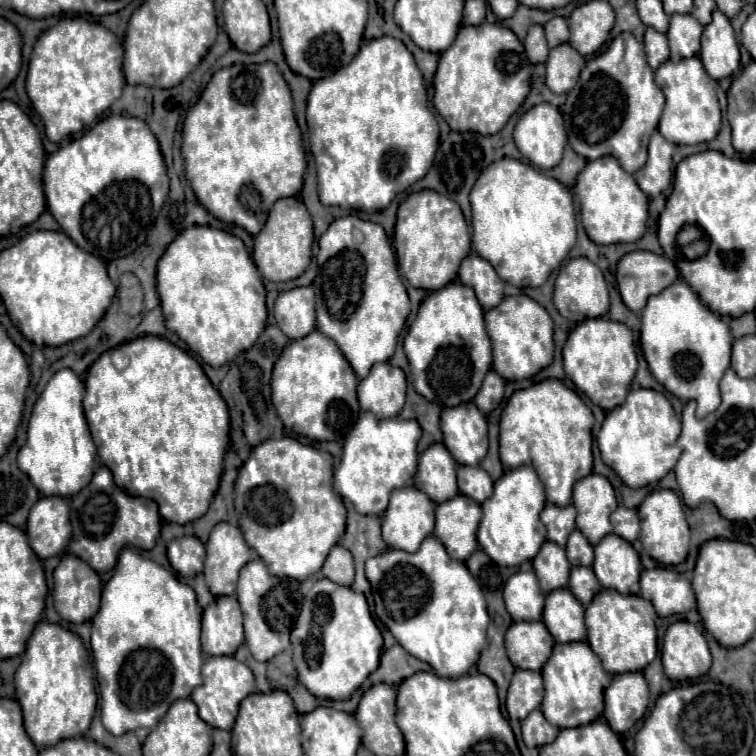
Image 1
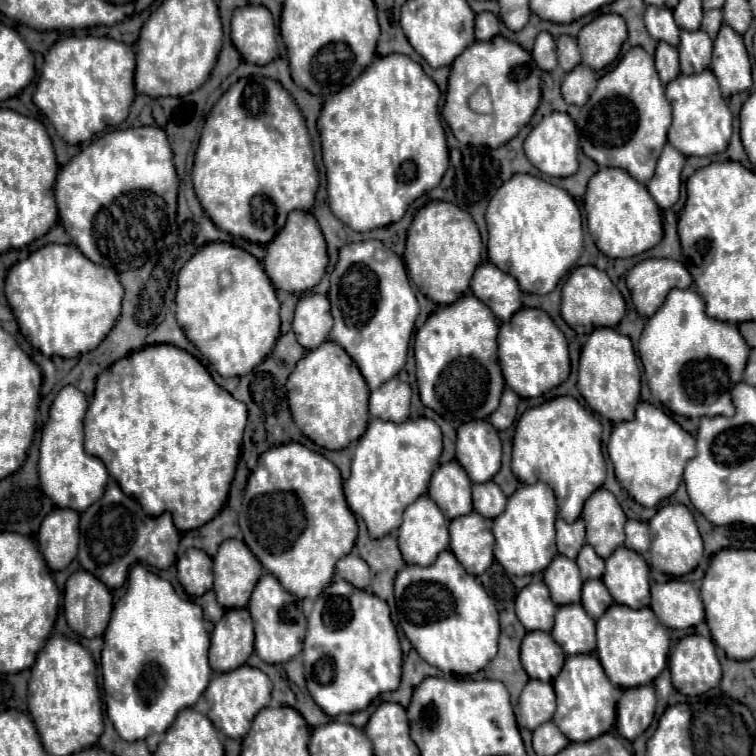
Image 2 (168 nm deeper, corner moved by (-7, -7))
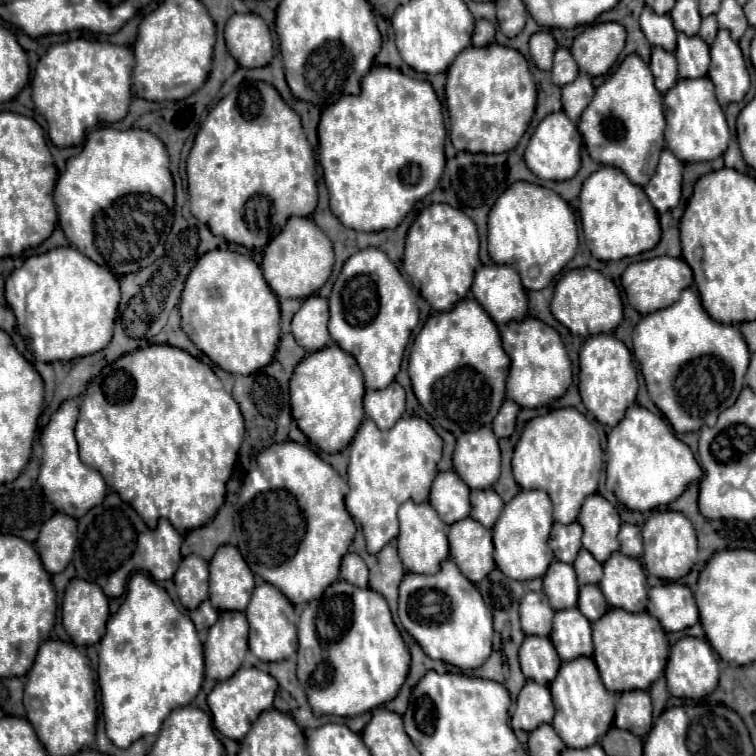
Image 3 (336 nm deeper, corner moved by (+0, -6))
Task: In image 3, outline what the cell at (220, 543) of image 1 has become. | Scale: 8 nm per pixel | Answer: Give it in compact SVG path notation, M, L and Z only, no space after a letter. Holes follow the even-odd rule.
M222 545L210 561L210 601L222 611L244 611L254 575L234 545Z

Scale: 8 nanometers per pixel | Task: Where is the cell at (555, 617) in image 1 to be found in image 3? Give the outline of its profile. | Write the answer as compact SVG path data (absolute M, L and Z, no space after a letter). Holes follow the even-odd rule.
M576 607L556 611L550 639L562 661L576 659L580 655L592 655L590 621L584 619Z

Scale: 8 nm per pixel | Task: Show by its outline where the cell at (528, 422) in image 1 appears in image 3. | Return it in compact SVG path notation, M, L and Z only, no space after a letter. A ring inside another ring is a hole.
M574 407L552 409L546 415L538 415L538 417L526 421L524 431L522 431L522 435L514 447L514 455L512 455L514 479L520 483L522 489L544 489L544 491L548 491L552 505L554 505L554 521L558 521L558 523L576 521L582 501L588 495L596 493L596 489L598 489L600 471L602 471L602 447L598 441L598 431Z

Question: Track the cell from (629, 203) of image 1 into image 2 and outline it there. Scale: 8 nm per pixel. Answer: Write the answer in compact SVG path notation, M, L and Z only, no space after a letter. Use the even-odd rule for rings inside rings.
M601 168L587 184L587 226L597 248L609 258L631 258L651 250L663 238L661 210L651 200L645 184L631 178L623 168Z

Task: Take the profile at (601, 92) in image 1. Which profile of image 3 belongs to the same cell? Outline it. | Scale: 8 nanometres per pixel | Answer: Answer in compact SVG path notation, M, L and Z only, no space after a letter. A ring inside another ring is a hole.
M628 55L608 81L596 89L578 121L588 155L600 165L622 169L636 185L648 183L652 171L656 171L660 151L664 149L664 127L662 93L656 91L652 71L638 55Z

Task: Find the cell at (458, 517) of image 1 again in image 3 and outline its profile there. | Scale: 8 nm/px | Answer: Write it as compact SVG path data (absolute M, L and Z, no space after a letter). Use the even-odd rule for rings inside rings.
M466 517L450 525L448 541L450 559L468 579L472 579L472 583L478 583L488 571L492 571L492 535L488 527Z

